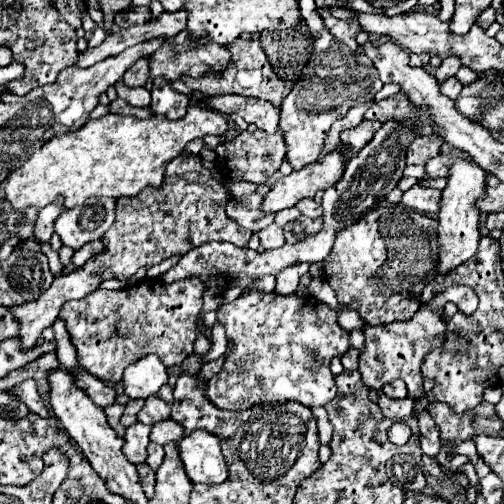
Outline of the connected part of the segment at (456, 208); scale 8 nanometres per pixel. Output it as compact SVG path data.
M458 158L454 166L450 168L448 186L442 190L440 210L438 210L438 248L440 248L440 260L438 260L438 274L448 274L456 266L464 264L468 258L472 258L478 250L478 224L480 224L480 212L476 208L476 200L484 196L484 180L486 174L476 162Z

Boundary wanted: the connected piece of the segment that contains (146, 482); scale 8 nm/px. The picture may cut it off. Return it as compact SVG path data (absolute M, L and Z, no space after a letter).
M146 464L138 466L138 474L140 474L140 480L142 480L142 488L146 492L148 498L154 496L154 480L156 480L156 472L152 468L148 468Z

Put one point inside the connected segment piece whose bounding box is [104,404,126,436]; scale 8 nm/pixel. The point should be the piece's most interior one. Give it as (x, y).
(114, 411)

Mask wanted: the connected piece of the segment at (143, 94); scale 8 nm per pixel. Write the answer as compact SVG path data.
M118 80L114 84L116 88L116 94L118 98L126 100L130 106L140 106L140 108L146 108L150 104L150 92L148 90L134 90L134 88L128 88L122 80Z

